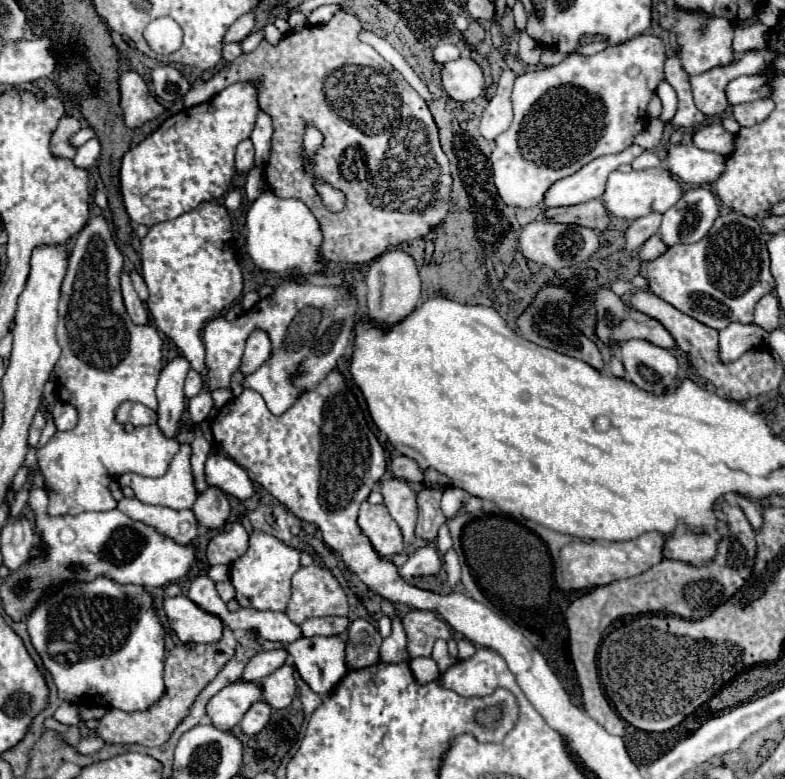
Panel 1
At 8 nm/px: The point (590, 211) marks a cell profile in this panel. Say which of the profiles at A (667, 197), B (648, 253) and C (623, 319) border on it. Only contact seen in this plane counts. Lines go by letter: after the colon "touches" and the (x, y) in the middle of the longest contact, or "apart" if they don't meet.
A: touches (606, 208)
B: apart
C: apart

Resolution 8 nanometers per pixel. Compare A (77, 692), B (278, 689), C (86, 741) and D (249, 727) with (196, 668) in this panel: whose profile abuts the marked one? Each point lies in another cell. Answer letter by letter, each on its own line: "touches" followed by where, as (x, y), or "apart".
A: touches (153, 704)
B: apart
C: touches (100, 736)
D: apart

